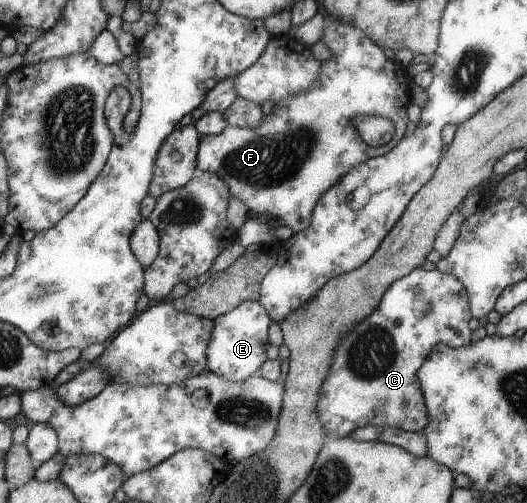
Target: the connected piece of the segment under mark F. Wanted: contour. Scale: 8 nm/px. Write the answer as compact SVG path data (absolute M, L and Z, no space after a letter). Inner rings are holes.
M327 16L322 41L333 51L333 58L323 61L322 69L312 87L305 95L294 95L275 105L273 112L257 129L232 127L230 124L222 133L200 137L196 154L199 172L214 172L230 186L232 196L245 202L249 216L257 217L272 227L289 226L295 233L308 229L313 220L314 208L326 193L344 174L357 165L380 157L394 149L405 136L409 84L413 82L409 68L389 60L379 46L359 27L352 27L339 19ZM363 115L390 118L395 127L394 137L383 146L371 147L358 133L355 120Z

